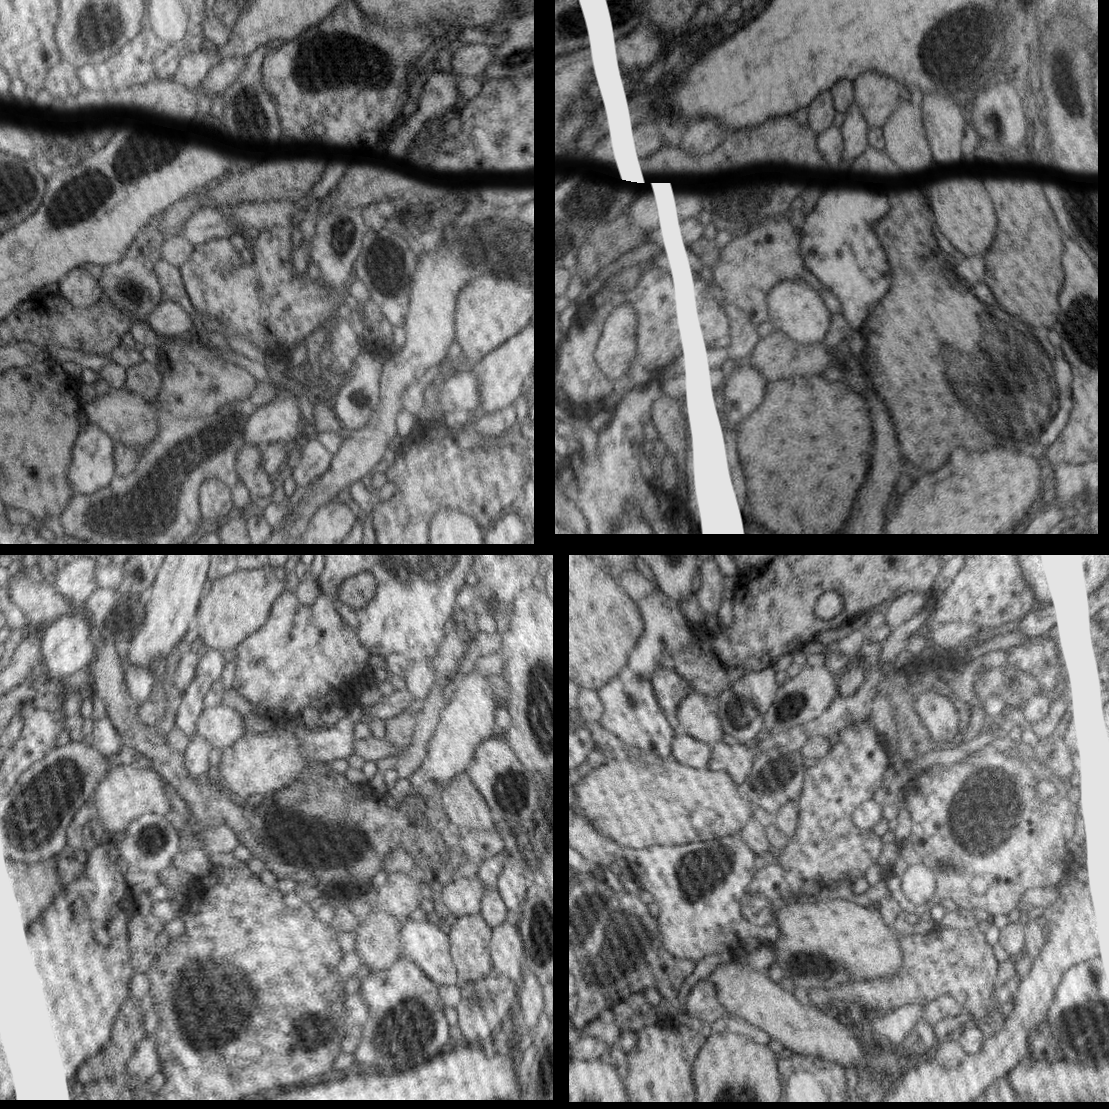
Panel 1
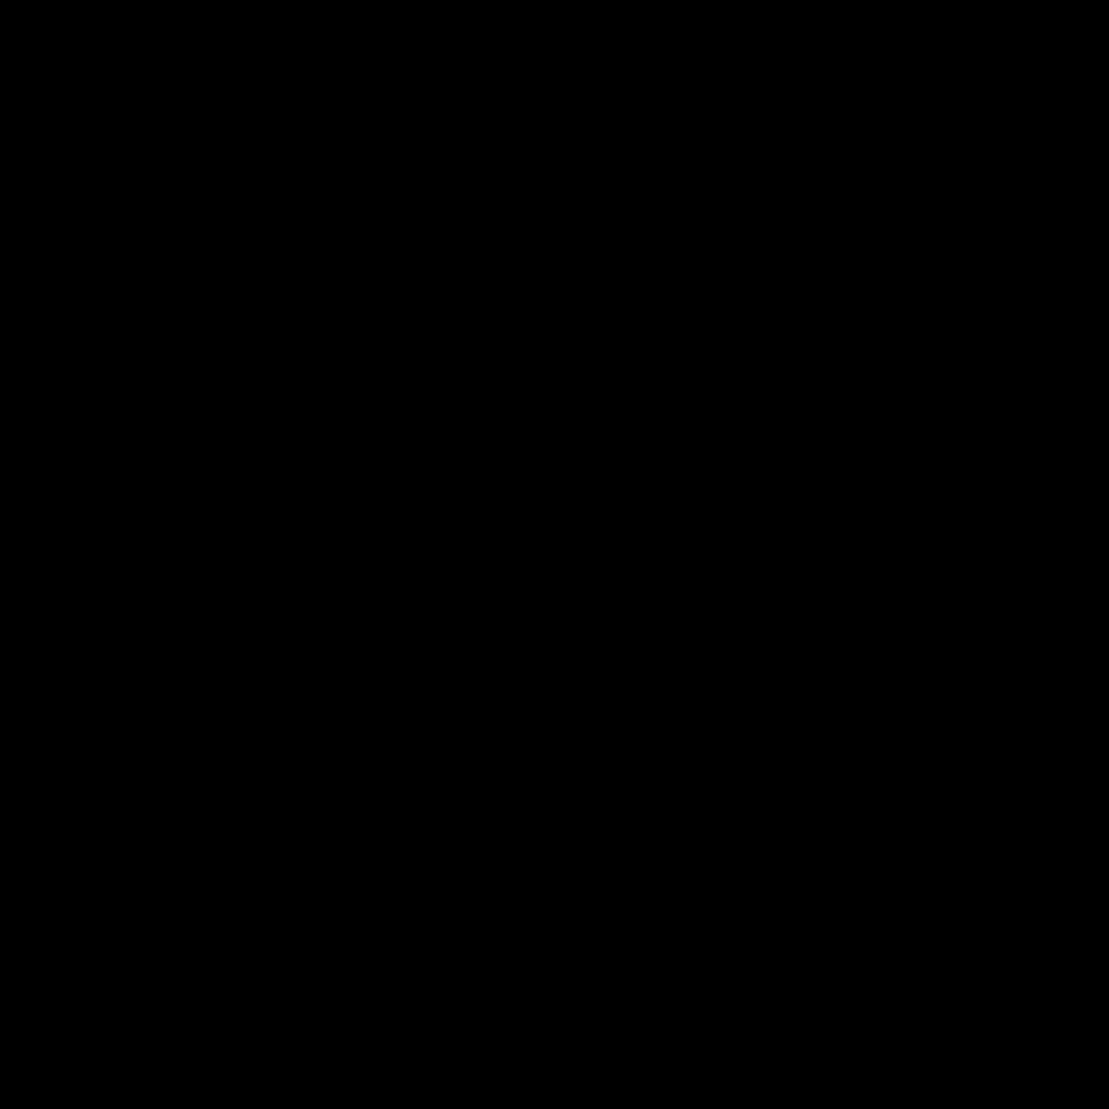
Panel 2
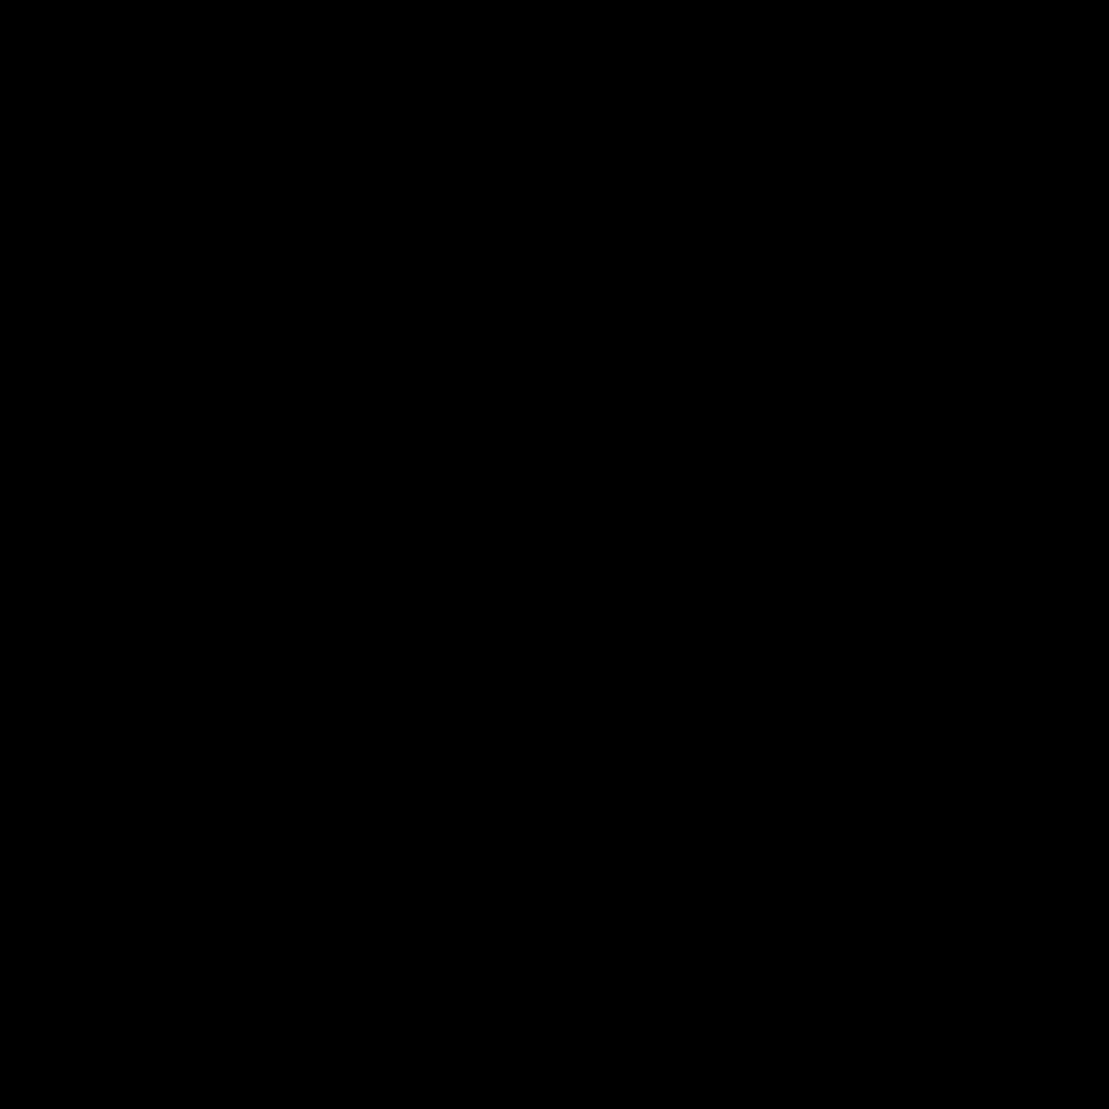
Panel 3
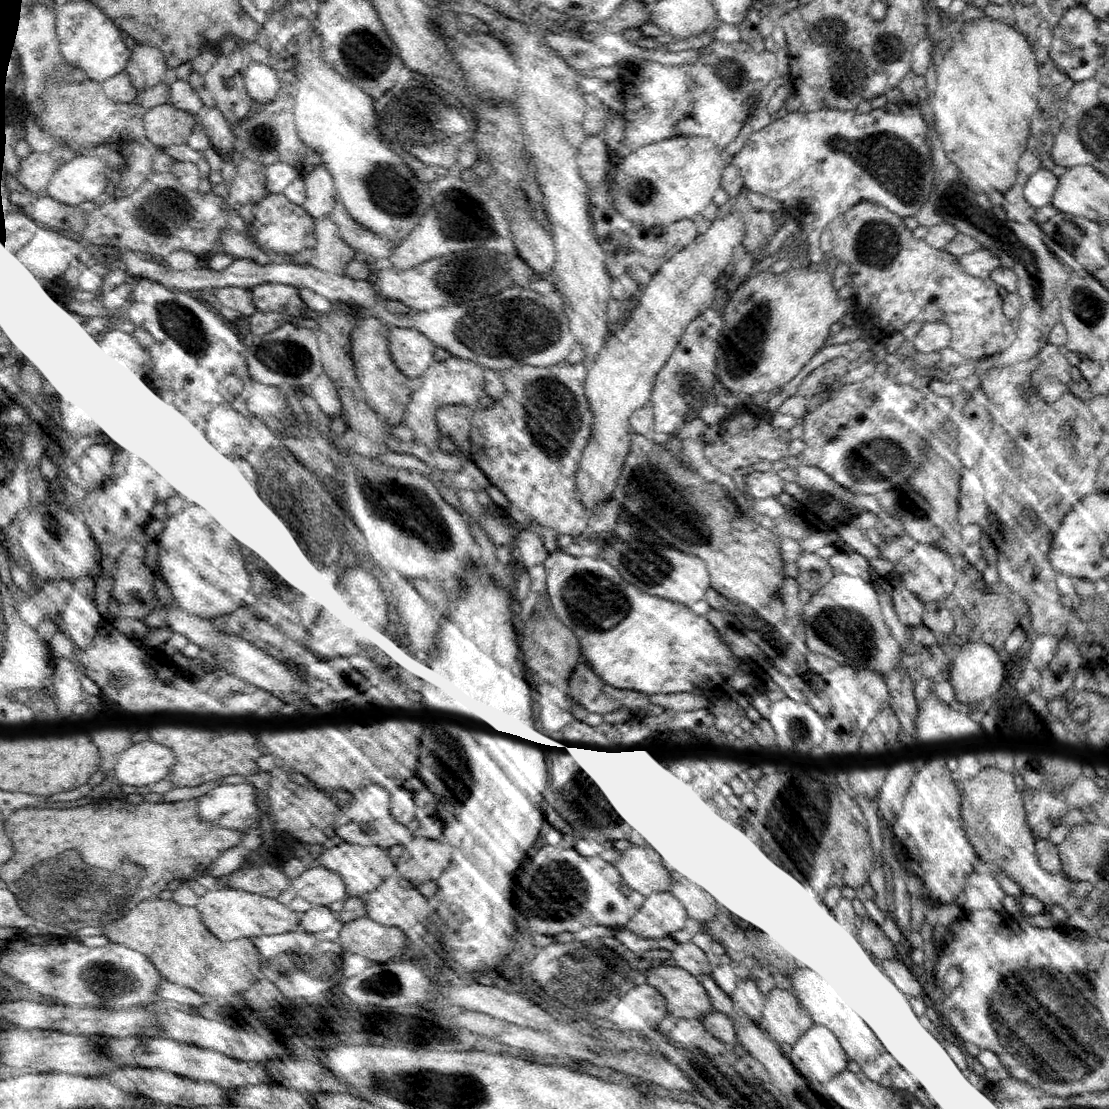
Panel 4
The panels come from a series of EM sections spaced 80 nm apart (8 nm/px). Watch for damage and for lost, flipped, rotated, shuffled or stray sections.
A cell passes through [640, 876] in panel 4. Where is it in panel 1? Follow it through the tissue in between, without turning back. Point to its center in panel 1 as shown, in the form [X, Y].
[378, 947]

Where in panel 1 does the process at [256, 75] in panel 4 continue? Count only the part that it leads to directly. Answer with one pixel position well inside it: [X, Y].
[83, 287]

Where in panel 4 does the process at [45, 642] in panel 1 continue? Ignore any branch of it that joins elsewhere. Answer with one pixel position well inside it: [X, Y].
[974, 672]

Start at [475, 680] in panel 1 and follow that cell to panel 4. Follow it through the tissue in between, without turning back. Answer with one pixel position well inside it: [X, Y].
[824, 1003]

